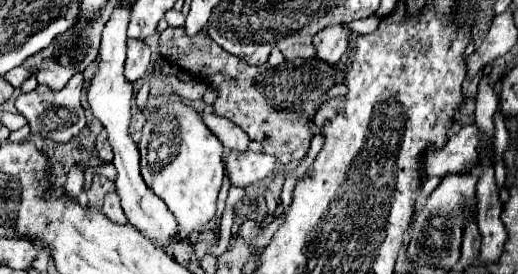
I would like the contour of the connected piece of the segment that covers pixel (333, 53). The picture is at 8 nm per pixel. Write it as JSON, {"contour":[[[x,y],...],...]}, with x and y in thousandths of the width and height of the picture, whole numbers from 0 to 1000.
{"contour":[[[651,84],[651,91],[639,91],[624,113],[616,113],[608,128],[612,208],[639,230],[639,237],[651,237],[658,223],[662,193],[678,164],[678,128],[681,120],[670,106],[666,84]]]}

